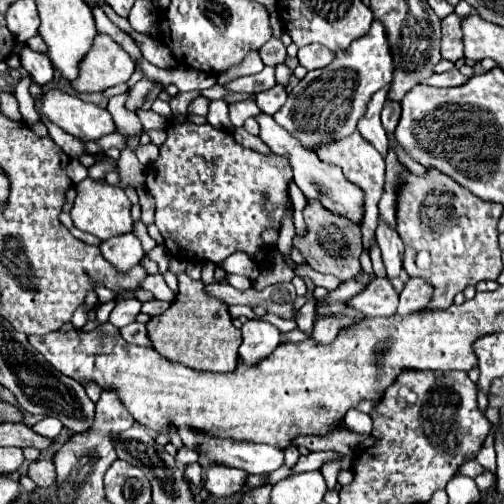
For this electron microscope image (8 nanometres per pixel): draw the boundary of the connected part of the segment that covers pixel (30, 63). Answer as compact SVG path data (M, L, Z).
M24 46L22 54L20 54L20 60L22 60L22 66L30 72L32 80L38 86L44 86L52 80L52 64L44 54L38 54L38 52L30 50L28 46Z

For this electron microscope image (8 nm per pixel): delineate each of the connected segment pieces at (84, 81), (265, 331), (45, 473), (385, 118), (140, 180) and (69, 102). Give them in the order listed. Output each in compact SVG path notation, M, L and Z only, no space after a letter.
M98 34L92 42L92 50L80 62L80 74L76 82L70 82L78 94L102 92L110 86L128 82L134 72L134 62L128 54L106 34Z
M248 320L242 326L242 346L240 346L240 358L244 364L256 364L268 358L272 350L282 342L282 334L276 326L260 322L260 320Z
M36 460L28 466L28 476L36 482L36 486L52 486L56 480L56 472L54 472L54 464L50 460Z
M390 98L386 100L384 104L384 110L382 110L382 126L386 132L394 132L396 126L398 126L398 120L400 120L400 102L392 102Z
M128 138L128 148L122 150L122 156L118 160L118 174L120 174L120 184L118 188L138 188L144 184L144 170L146 166L142 166L134 154L134 148L138 146L138 138Z
M50 90L48 94L42 94L38 108L54 124L82 142L94 142L116 132L116 124L108 110L84 102L78 96L64 94L62 90Z

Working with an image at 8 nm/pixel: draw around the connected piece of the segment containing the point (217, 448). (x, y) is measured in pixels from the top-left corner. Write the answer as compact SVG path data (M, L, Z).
M204 438L200 450L200 454L210 458L212 462L224 462L226 466L248 470L248 474L274 472L284 464L284 452L268 444Z

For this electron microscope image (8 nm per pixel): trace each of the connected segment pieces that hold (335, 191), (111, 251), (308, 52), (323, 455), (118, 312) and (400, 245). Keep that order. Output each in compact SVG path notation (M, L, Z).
M258 114L254 116L256 122L260 124L260 140L274 152L274 154L280 154L284 156L290 164L292 164L292 170L294 170L294 182L296 186L302 190L302 194L306 196L306 200L318 200L326 210L330 210L332 214L340 214L344 218L350 218L352 222L356 222L358 226L362 224L364 220L364 192L354 186L352 182L348 182L342 174L342 170L338 166L332 166L324 160L320 160L316 156L314 150L310 148L304 148L292 134L288 134L272 116L266 116L266 114Z
M132 232L102 242L100 244L100 252L120 272L132 270L132 266L136 266L142 260L142 256L144 256L142 244Z
M308 44L298 50L300 66L304 66L306 70L324 68L332 62L332 58L334 58L334 52L330 52L326 46L320 46L320 44Z
M312 452L308 456L300 456L298 464L292 468L292 474L300 474L300 472L310 472L310 470L320 470L326 462L334 462L340 460L342 456L338 452Z
M136 298L118 300L116 308L110 314L110 324L114 324L116 328L132 324L134 318L136 318L136 314L140 312L140 308L142 308L142 302L138 302Z
M378 220L378 228L376 228L376 240L382 250L382 260L384 260L388 278L396 278L402 268L404 242L400 240L398 232L392 230L392 226L388 226L386 222L380 222L380 220Z

